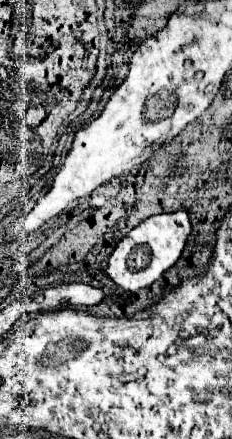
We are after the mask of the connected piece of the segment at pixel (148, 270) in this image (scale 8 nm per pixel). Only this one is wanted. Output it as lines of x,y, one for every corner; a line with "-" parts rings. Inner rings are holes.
185,210
169,214
163,212
147,218
145,222
135,226
123,240
119,240
113,254
109,256
107,276
129,292
151,286
165,270
169,270
179,260
189,234
191,234
191,222

